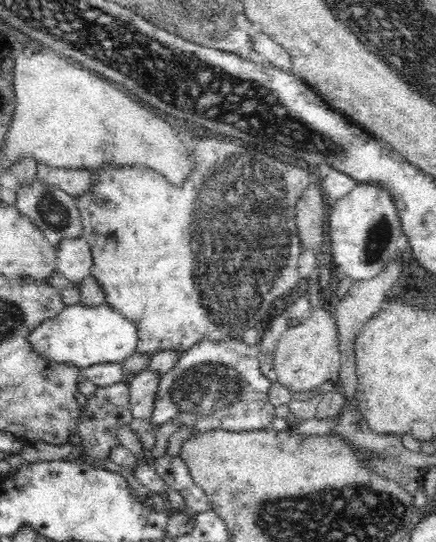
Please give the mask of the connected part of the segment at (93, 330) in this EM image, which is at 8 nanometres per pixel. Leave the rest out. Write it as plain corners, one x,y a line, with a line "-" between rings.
81,303
66,306
58,316
43,320
29,335
34,352
44,359
66,363
80,370
103,363
122,363
132,356
138,342
137,326
109,304
90,307

